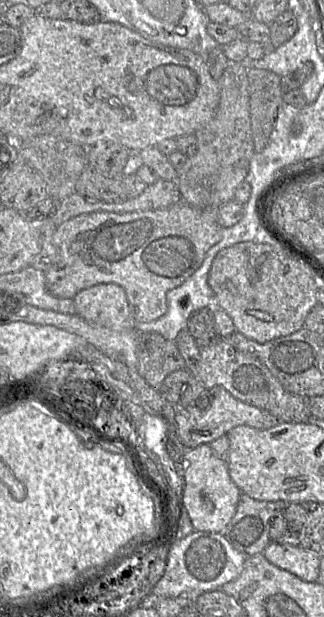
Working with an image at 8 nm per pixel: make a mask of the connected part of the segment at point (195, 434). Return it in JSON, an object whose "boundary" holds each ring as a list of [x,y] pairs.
{"boundary":[[[223,387],[205,388],[205,392],[194,404],[178,408],[175,420],[179,436],[186,446],[186,452],[201,444],[212,443],[237,426],[244,425],[264,430],[272,428],[278,423],[278,420],[267,411],[242,402]]]}

